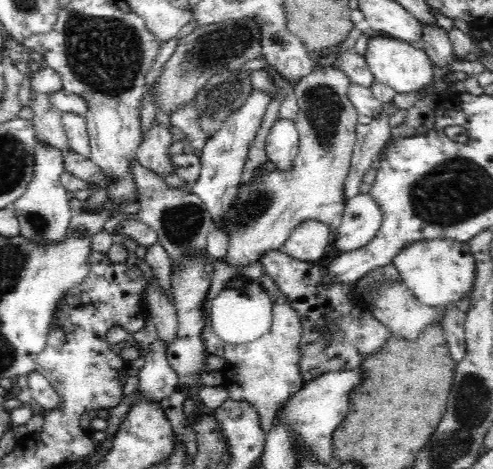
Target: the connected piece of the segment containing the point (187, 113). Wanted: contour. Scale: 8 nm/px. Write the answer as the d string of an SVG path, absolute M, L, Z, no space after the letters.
M184 103L177 109L176 112L172 112L169 116L172 127L180 128L186 134L188 144L194 147L199 158L201 150L210 136L207 136L202 131L202 124L198 119L198 111L196 111L193 103Z

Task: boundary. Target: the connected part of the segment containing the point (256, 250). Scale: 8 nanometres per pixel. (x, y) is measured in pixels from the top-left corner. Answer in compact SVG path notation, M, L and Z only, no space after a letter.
M335 66L312 70L310 74L297 80L293 86L294 96L298 101L298 120L295 122L299 133L299 151L291 162L290 170L277 170L270 165L256 168L253 178L248 183L239 186L237 202L228 212L223 232L229 238L228 250L224 263L236 269L244 269L249 265L259 263L261 257L268 252L281 250L285 240L294 228L309 220L317 220L324 224L335 224L345 210L344 184L350 170L354 145L357 141L356 126L358 112L348 98L347 90L351 80Z

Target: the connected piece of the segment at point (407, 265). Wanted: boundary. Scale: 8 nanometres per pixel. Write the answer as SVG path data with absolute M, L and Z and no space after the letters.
M426 239L417 240L401 248L397 256L394 256L392 265L398 271L399 278L412 290L412 294L426 306L439 307L440 305L455 304L464 295L471 292L476 272L476 261L470 253L469 244L452 239Z

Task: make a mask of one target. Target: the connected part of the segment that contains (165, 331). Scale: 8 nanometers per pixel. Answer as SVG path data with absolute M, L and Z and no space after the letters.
M156 277L150 282L147 288L146 310L151 314L152 320L157 328L157 334L166 348L176 338L178 330L177 310L174 303L168 299L168 295L162 291Z

